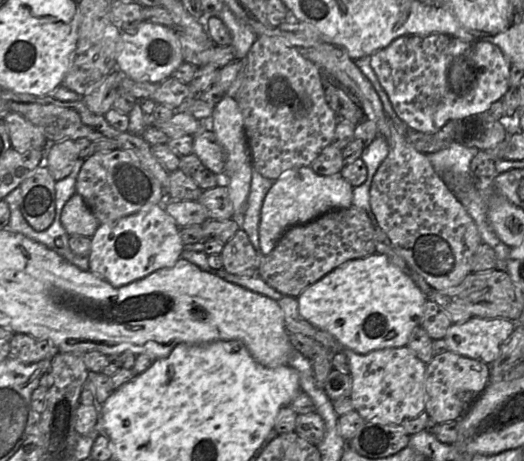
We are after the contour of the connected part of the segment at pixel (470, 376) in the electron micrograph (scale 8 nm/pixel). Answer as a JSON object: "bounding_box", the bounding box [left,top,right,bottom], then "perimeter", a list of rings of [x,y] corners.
{"bounding_box":[425,351,490,424],"perimeter":[[[447,351],[433,356],[425,373],[425,412],[439,424],[458,421],[490,383],[489,365]]]}

